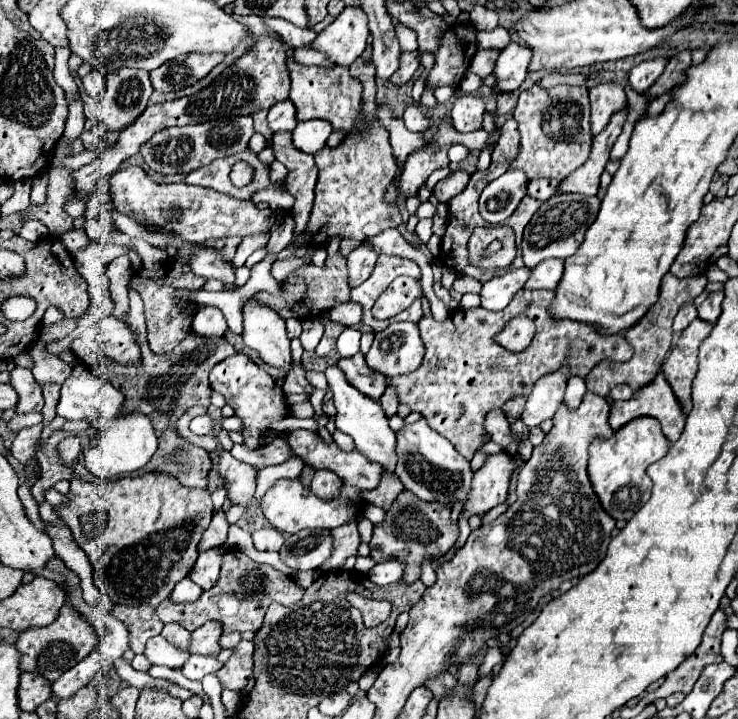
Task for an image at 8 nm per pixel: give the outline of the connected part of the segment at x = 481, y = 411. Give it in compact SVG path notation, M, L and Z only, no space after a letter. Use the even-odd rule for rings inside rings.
M521 289L513 301L503 309L503 311L487 311L483 307L473 307L473 309L459 309L453 311L443 323L437 323L433 317L421 317L419 321L419 329L421 329L421 337L425 341L425 359L423 365L415 371L415 373L407 373L403 377L393 377L389 381L389 387L397 391L399 403L409 405L411 411L421 413L431 429L435 429L437 433L441 433L445 439L449 439L455 449L471 459L473 453L481 447L481 435L483 431L483 417L495 409L501 407L507 399L515 397L515 395L529 395L535 381L547 373L557 371L563 363L565 357L569 357L569 365L571 365L571 375L581 375L585 377L601 359L611 359L611 361L627 361L633 353L631 345L627 345L627 341L621 335L601 335L595 329L591 329L585 323L577 323L571 319L555 319L551 317L549 309L551 303L555 299L555 291L545 291L545 289ZM519 315L527 315L529 319L533 319L537 331L535 337L531 341L531 345L521 351L521 353L511 353L505 347L497 345L495 335L513 319Z

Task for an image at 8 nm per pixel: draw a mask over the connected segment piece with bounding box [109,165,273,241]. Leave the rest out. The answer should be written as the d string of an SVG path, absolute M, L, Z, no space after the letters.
M129 165L111 173L109 177L113 205L117 211L125 215L137 215L145 221L155 221L155 225L163 225L165 229L175 229L175 233L183 233L187 241L207 241L221 237L245 237L245 235L269 235L273 219L267 217L267 211L257 209L253 201L239 201L225 193L187 185L187 183L155 183L141 167Z

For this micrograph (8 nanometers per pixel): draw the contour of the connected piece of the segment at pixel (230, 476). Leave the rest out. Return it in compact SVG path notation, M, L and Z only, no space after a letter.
M229 451L219 453L217 471L227 485L227 499L233 505L249 505L257 489L257 469L237 461Z

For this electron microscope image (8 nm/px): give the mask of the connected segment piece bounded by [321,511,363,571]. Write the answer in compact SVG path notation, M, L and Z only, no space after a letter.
M361 511L345 525L341 525L339 529L333 529L333 537L335 537L335 549L331 555L331 561L327 561L327 565L321 567L321 571L335 571L343 565L343 561L351 555L357 555L357 549L361 545L361 537L357 531L357 523L361 519Z

